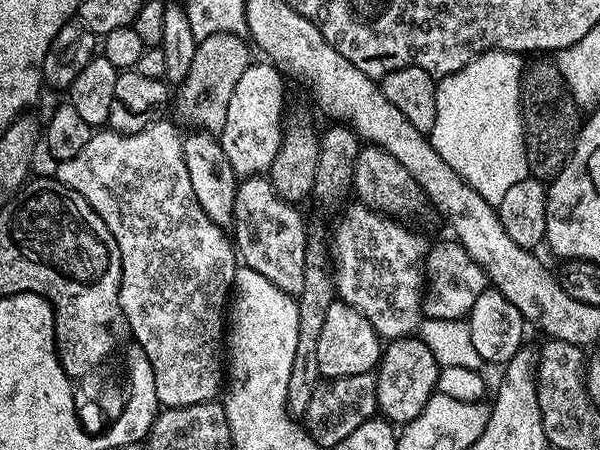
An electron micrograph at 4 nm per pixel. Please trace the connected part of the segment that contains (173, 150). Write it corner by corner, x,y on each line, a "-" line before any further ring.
159,120
152,123
135,134
117,134
109,128
99,129
91,133
88,144
84,144
83,150
72,160
64,160
57,163
57,181
62,182
68,188
80,192
84,200
104,220
104,224
112,232
116,244
120,248
122,257
122,279
118,289
117,309
122,310
125,325
129,326
130,333
144,348
144,359
150,362
152,372
156,380
156,396
163,407
191,406
192,404
204,404
215,401
219,397
224,386
224,307
228,302
228,295
234,285
234,271
236,269
236,250
228,237
227,231
217,226
214,221
200,208
200,200
196,200
196,192
192,192
192,180
188,176
188,164
184,164
184,148
182,147
183,135
167,120

